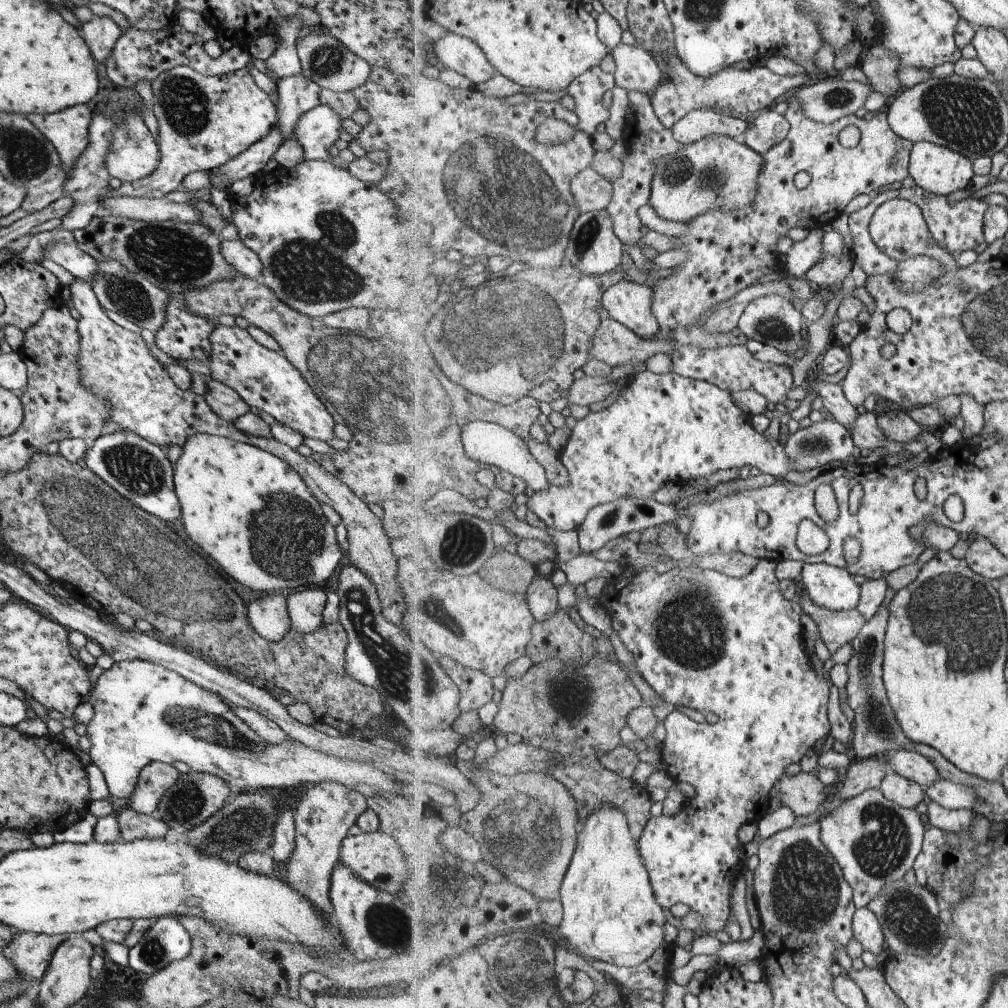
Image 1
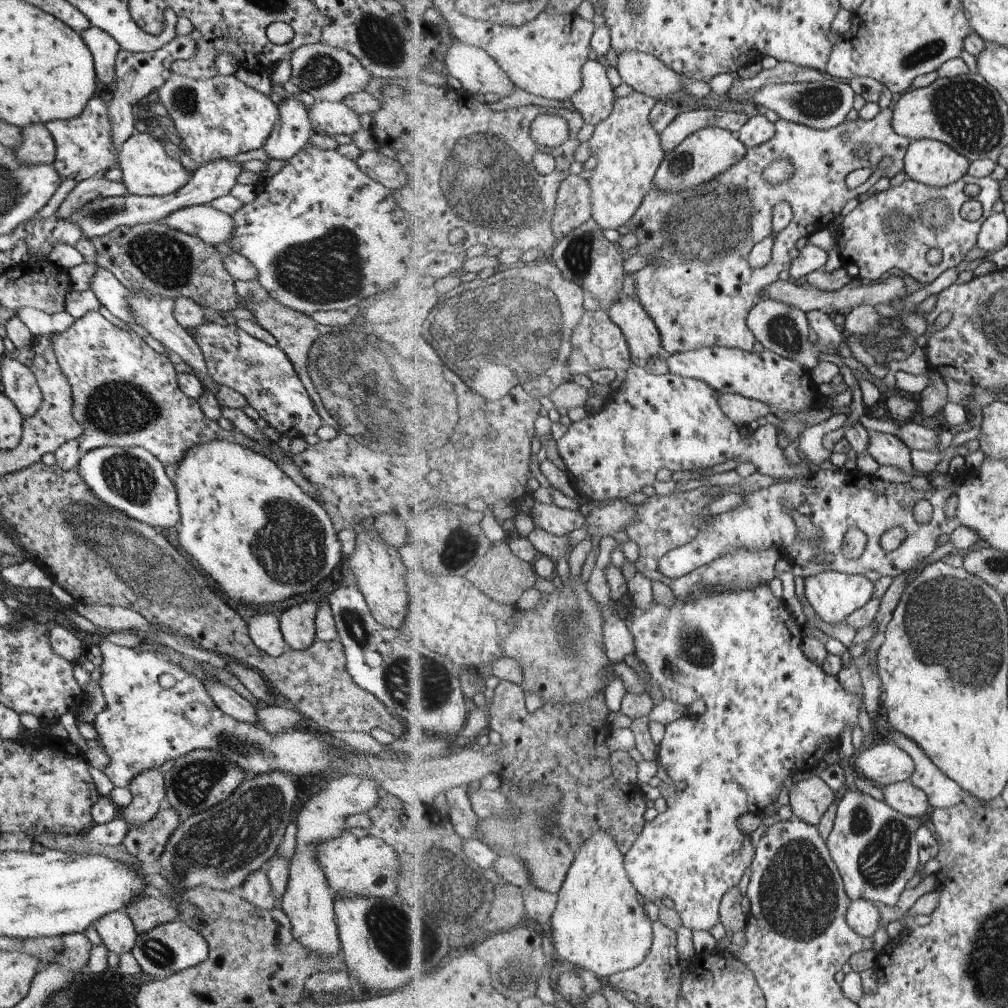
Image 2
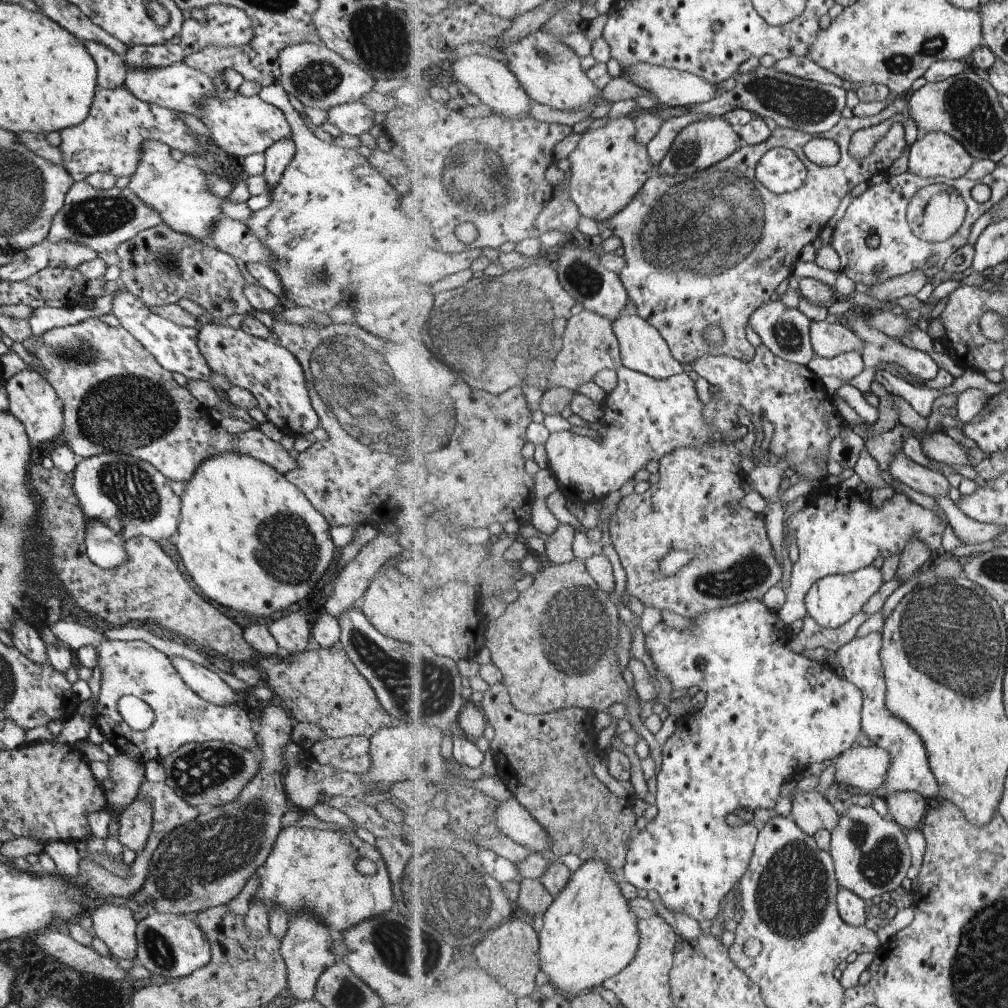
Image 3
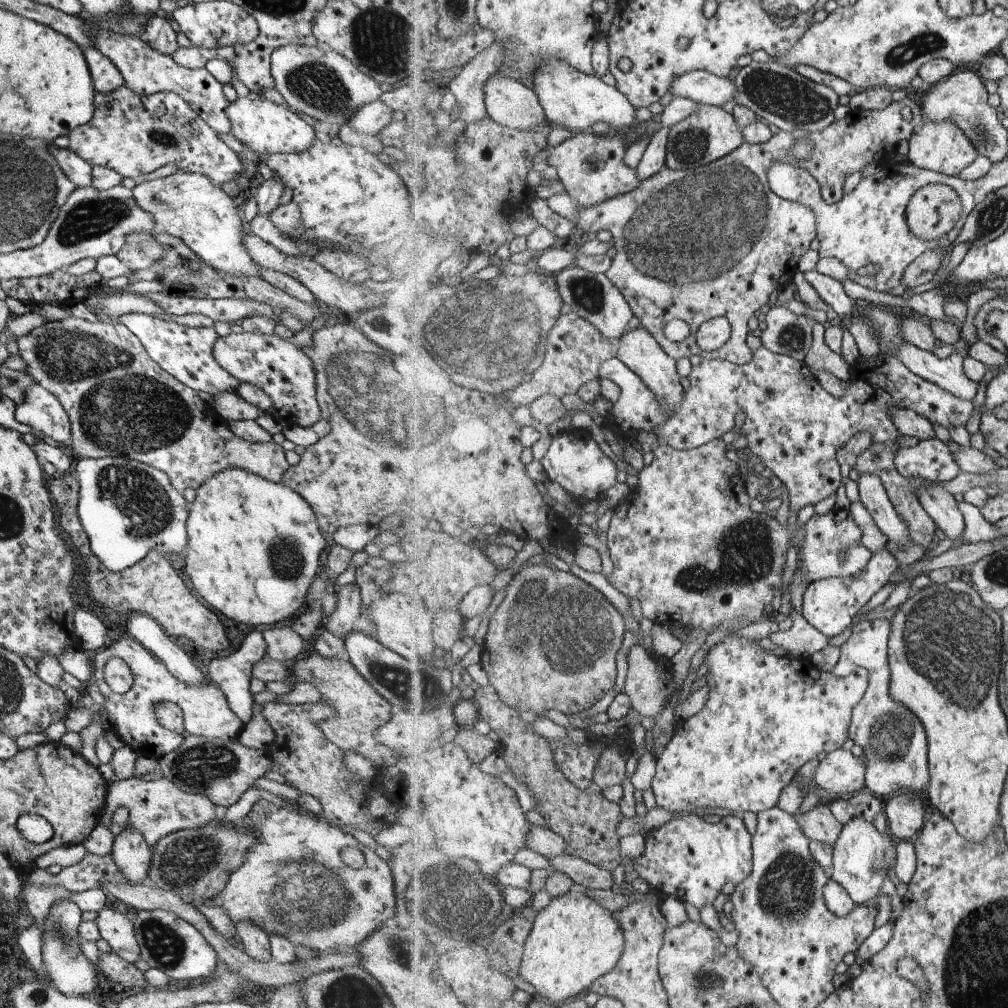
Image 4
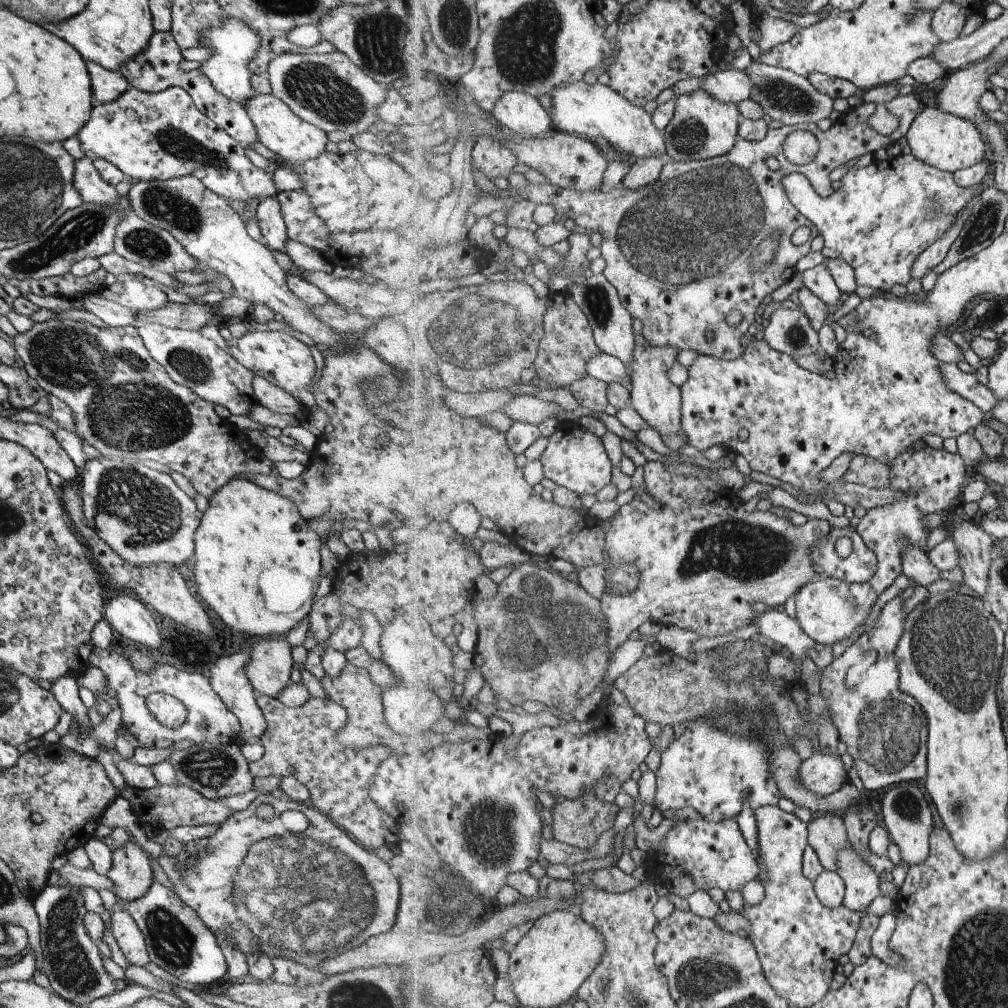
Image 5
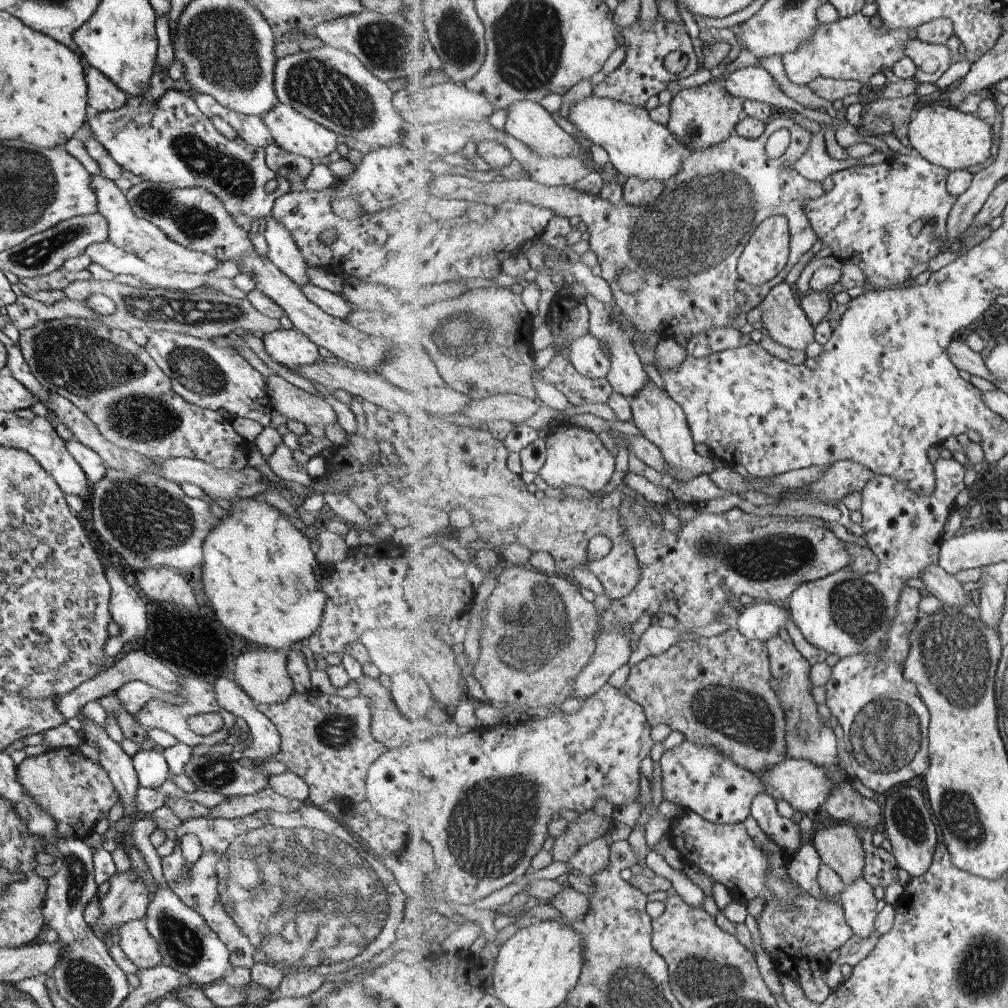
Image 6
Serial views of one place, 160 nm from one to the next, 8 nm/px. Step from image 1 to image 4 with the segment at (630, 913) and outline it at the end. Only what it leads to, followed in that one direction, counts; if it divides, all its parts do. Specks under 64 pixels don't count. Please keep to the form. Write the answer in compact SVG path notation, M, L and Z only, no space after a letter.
M585 889L581 895L567 893L559 898L552 898L536 916L534 927L525 944L520 976L535 988L535 993L557 1006L589 991L597 979L601 979L618 966L626 951L626 936L620 922L607 908L587 896Z

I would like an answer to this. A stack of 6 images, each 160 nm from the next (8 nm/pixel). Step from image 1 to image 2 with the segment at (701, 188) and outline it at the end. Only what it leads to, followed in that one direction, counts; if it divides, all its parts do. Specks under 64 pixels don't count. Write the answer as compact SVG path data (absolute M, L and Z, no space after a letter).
M705 127L688 136L675 150L664 156L654 178L660 191L677 193L718 179L746 158L749 149L739 135L721 127Z

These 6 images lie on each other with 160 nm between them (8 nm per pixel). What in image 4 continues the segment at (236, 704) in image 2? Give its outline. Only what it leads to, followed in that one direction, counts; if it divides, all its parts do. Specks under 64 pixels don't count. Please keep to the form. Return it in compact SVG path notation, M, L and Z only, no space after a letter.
M141 613L131 614L126 622L126 634L136 640L143 648L146 648L155 658L158 658L164 667L181 682L188 685L201 686L211 683L207 676L204 676L195 664L183 653L177 641L173 641L164 630L147 615Z

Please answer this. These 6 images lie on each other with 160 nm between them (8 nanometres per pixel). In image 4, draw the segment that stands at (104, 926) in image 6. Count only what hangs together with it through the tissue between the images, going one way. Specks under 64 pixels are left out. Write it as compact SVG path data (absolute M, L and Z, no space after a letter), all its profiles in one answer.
M128 825L122 828L112 840L110 855L131 884L141 883L146 877L152 852L138 830Z

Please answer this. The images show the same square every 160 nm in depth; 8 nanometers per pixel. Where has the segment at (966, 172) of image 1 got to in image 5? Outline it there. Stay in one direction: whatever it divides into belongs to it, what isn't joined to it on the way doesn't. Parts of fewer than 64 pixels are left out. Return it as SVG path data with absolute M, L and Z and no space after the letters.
M939 107L923 108L907 133L911 152L923 162L942 171L957 172L990 158L989 146L982 132L970 121L943 112Z

